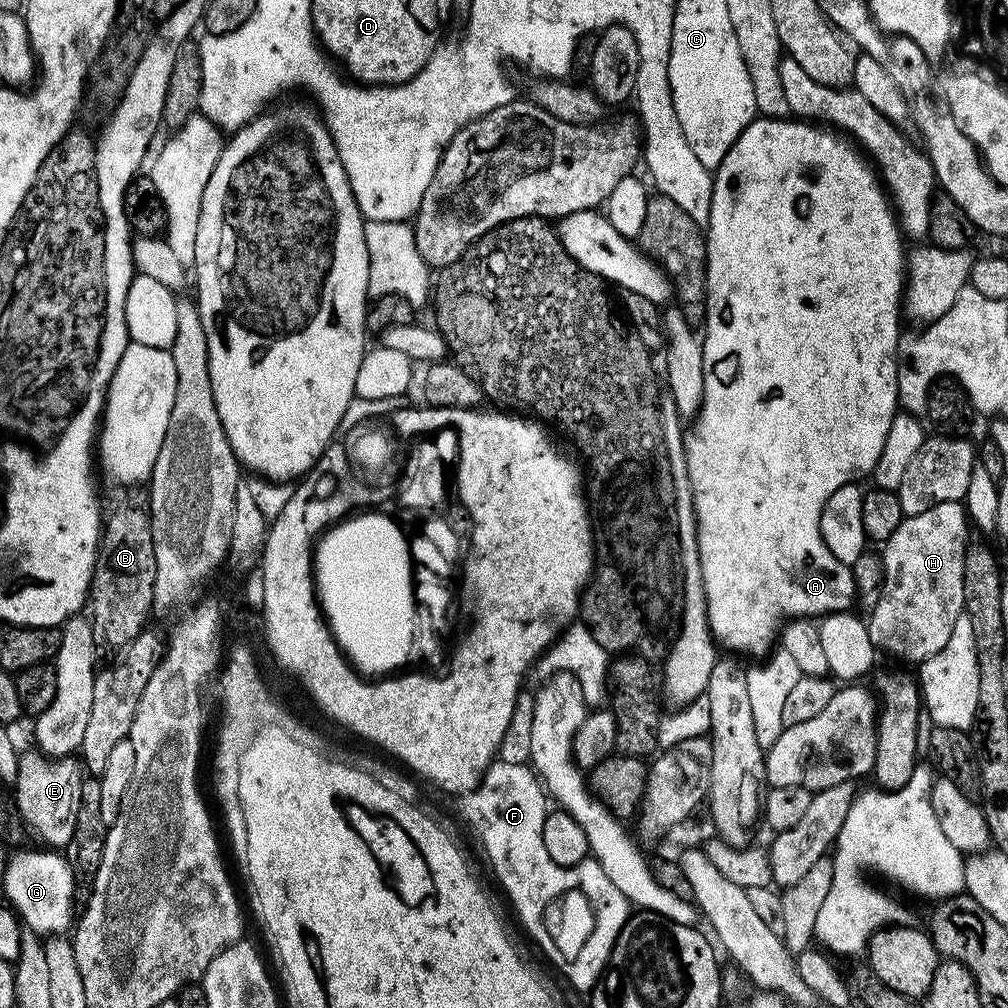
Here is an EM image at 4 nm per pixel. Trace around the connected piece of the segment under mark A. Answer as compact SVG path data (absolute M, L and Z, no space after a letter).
M796 118L752 120L746 130L742 130L734 146L730 146L726 158L722 158L714 170L706 239L708 295L704 304L701 350L704 393L699 415L691 421L692 429L689 427L684 437L684 457L696 511L698 558L702 562L708 621L715 643L732 654L767 653L768 643L777 639L787 618L823 618L834 612L849 611L853 607L851 604L857 603L852 569L830 554L830 546L826 546L822 538L820 523L822 510L834 490L863 481L864 472L874 472L892 417L898 412L896 347L900 345L902 335L900 320L906 279L906 240L875 167L861 155L857 145L827 127Z

